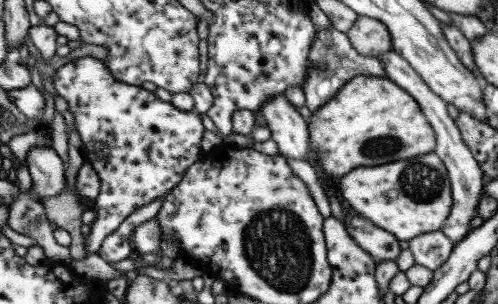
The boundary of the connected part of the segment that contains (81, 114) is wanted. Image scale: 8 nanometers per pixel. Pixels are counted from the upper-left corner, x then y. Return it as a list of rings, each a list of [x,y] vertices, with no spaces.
[[[92,56],[76,58],[55,71],[54,87],[61,97],[67,100],[69,110],[74,116],[75,126],[81,135],[81,155],[89,161],[99,174],[101,189],[96,197],[97,216],[91,224],[89,235],[85,235],[84,247],[87,253],[99,251],[103,240],[115,231],[123,220],[143,205],[149,205],[155,197],[164,197],[179,185],[185,171],[203,153],[201,139],[206,133],[197,111],[183,111],[171,102],[163,101],[143,86],[129,85],[117,81],[107,65]]]

